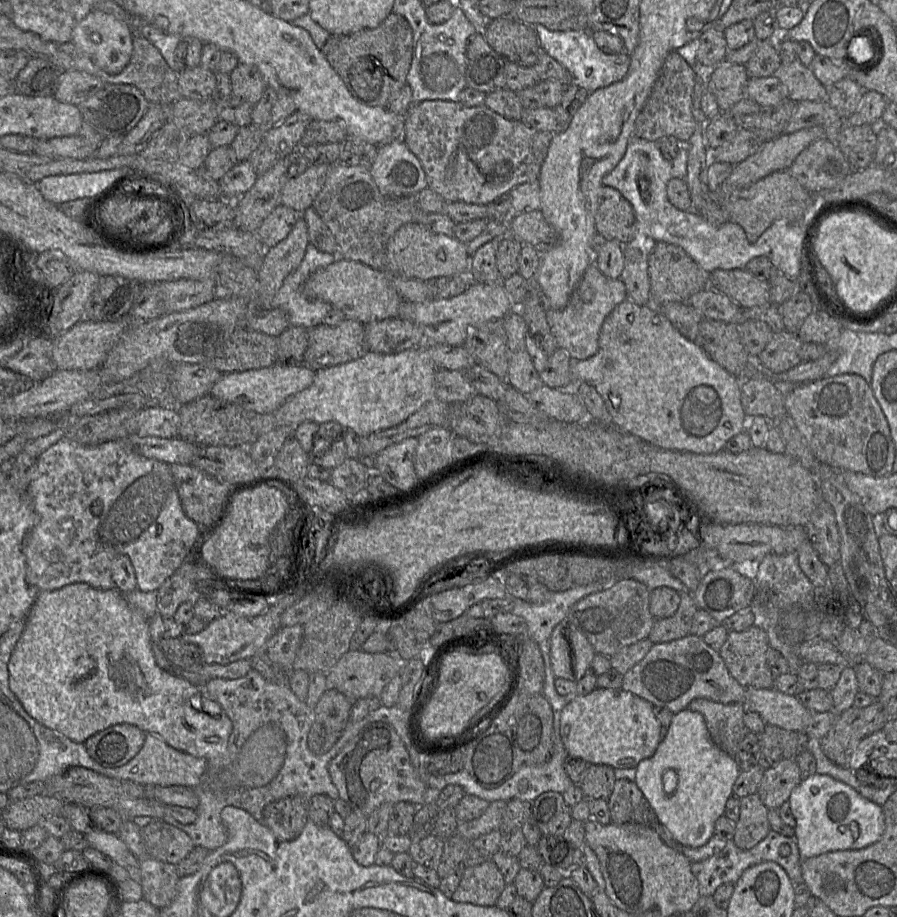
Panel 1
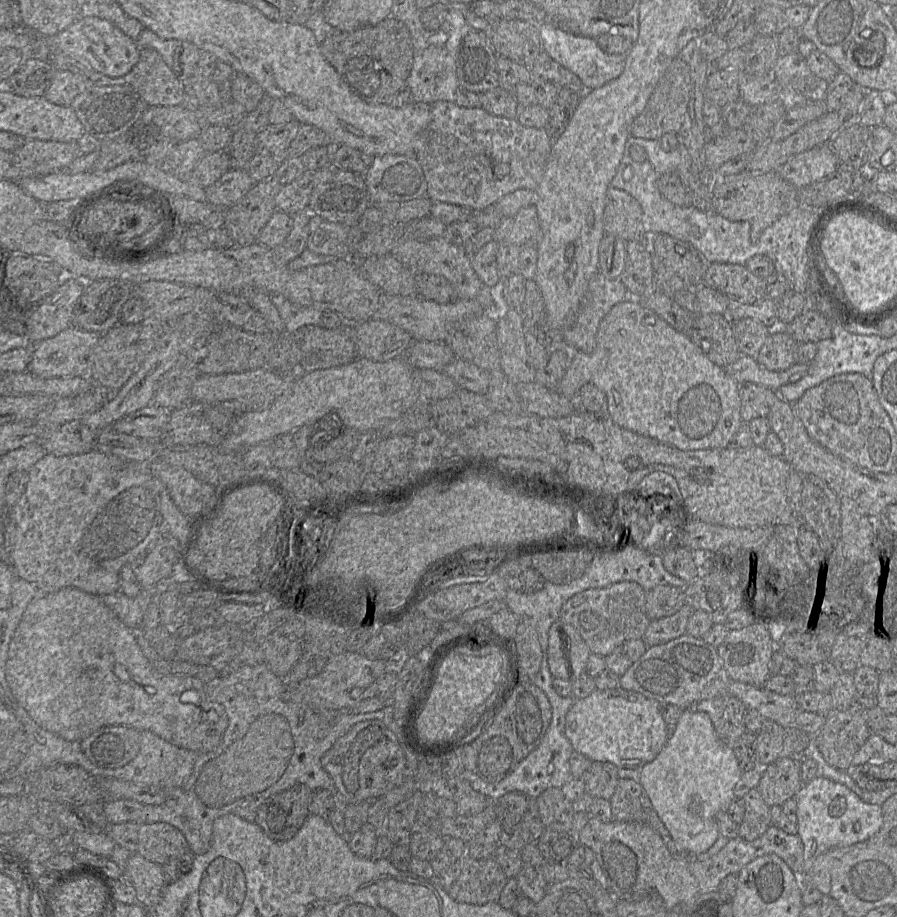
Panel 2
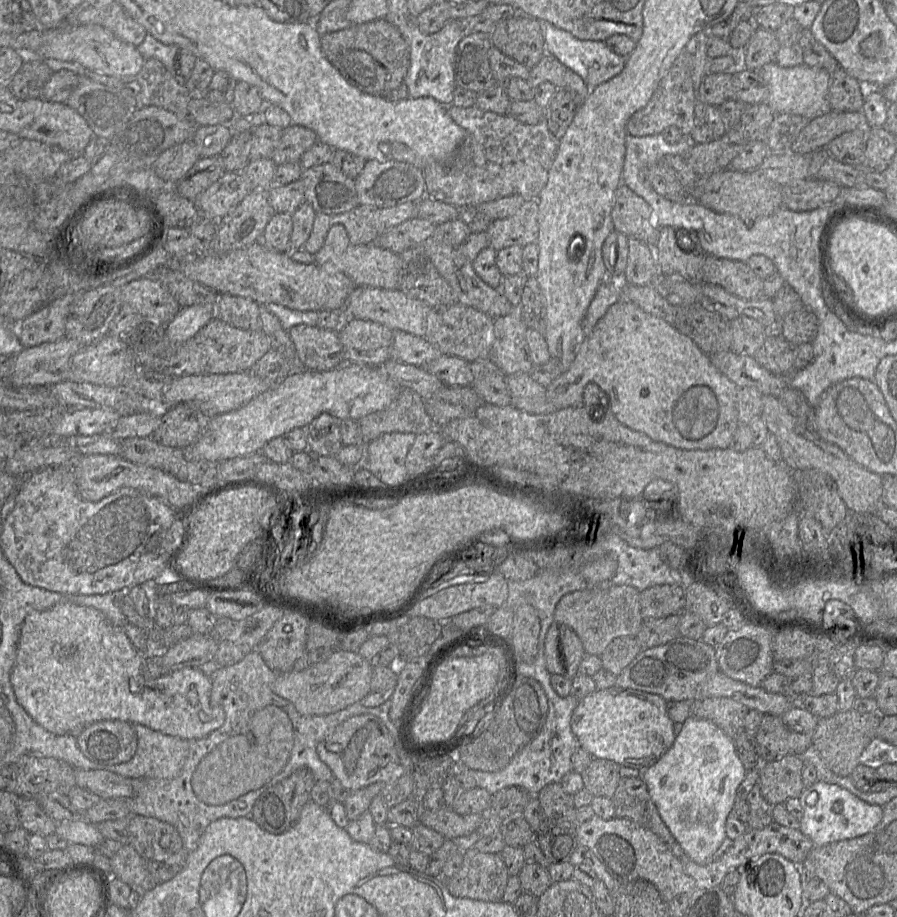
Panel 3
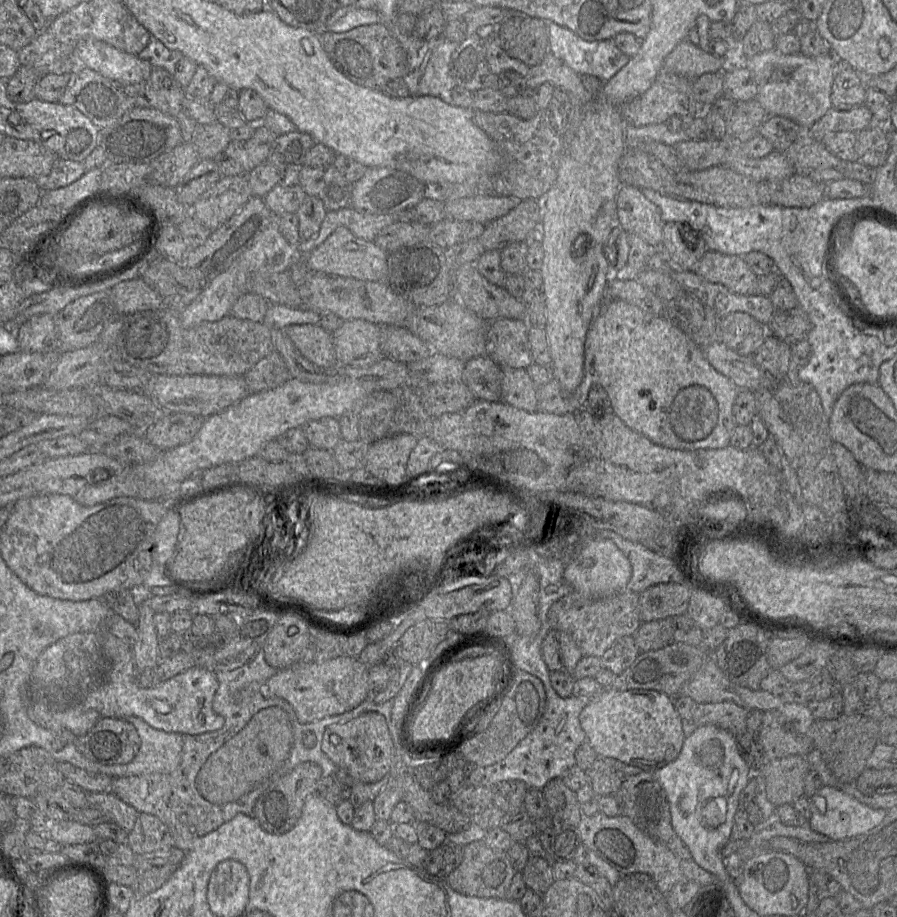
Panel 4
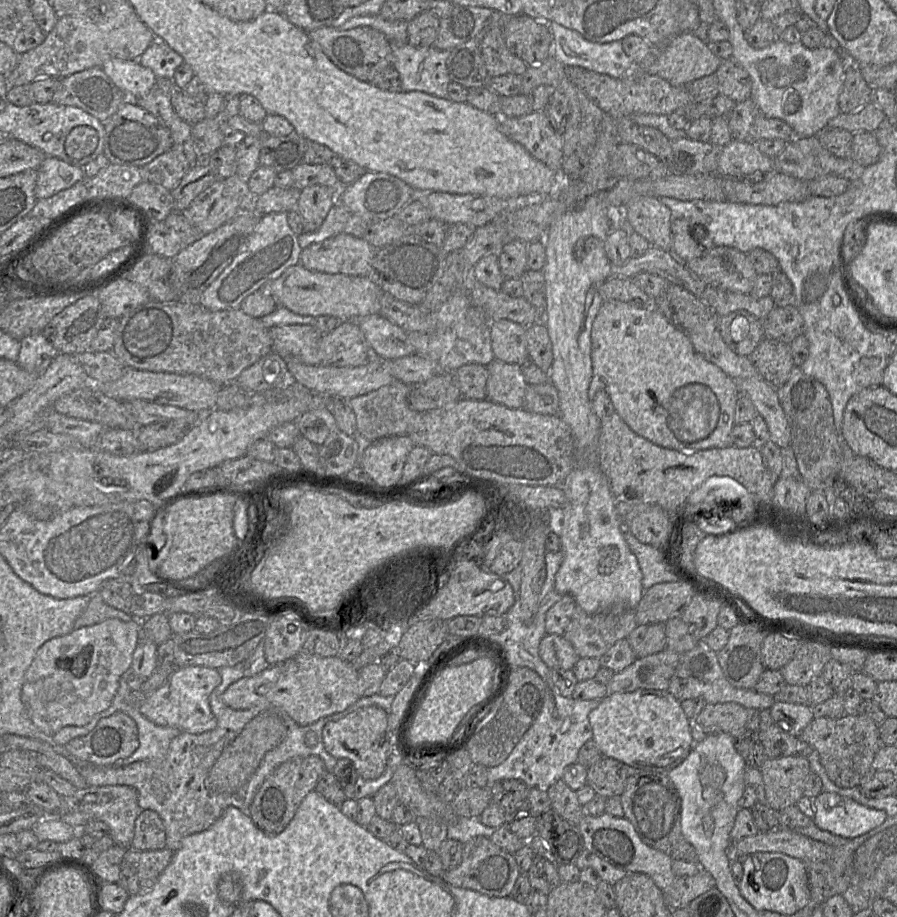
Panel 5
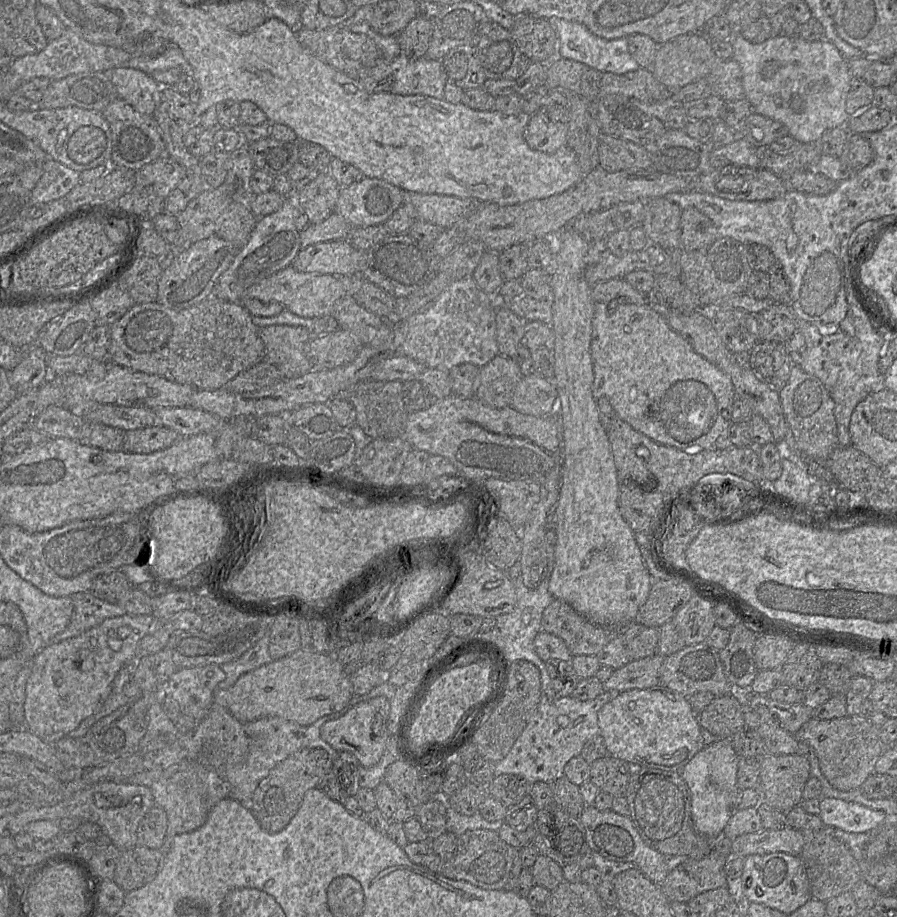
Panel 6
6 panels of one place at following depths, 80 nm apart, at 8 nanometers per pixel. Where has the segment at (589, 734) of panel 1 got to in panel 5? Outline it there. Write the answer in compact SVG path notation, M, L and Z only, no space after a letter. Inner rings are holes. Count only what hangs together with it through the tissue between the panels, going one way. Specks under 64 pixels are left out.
M637 689L631 692L609 693L589 714L592 740L604 757L616 759L637 769L653 769L669 773L689 755L694 739L691 721L681 707L681 701L668 690Z

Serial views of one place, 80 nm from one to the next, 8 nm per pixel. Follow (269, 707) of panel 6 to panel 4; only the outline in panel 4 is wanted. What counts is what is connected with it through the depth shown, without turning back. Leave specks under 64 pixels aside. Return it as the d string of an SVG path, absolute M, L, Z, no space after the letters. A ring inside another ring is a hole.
M346 655L324 662L310 664L298 663L277 673L268 679L260 688L265 698L281 698L287 701L301 723L311 723L326 717L343 714L369 698L368 668L358 658Z

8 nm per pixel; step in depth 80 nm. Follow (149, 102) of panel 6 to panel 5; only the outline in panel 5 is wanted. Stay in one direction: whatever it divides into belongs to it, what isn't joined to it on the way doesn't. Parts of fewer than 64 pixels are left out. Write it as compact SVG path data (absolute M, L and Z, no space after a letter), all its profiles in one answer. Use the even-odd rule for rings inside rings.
M118 58L104 62L101 69L129 99L145 96L156 82L156 76L137 60Z

